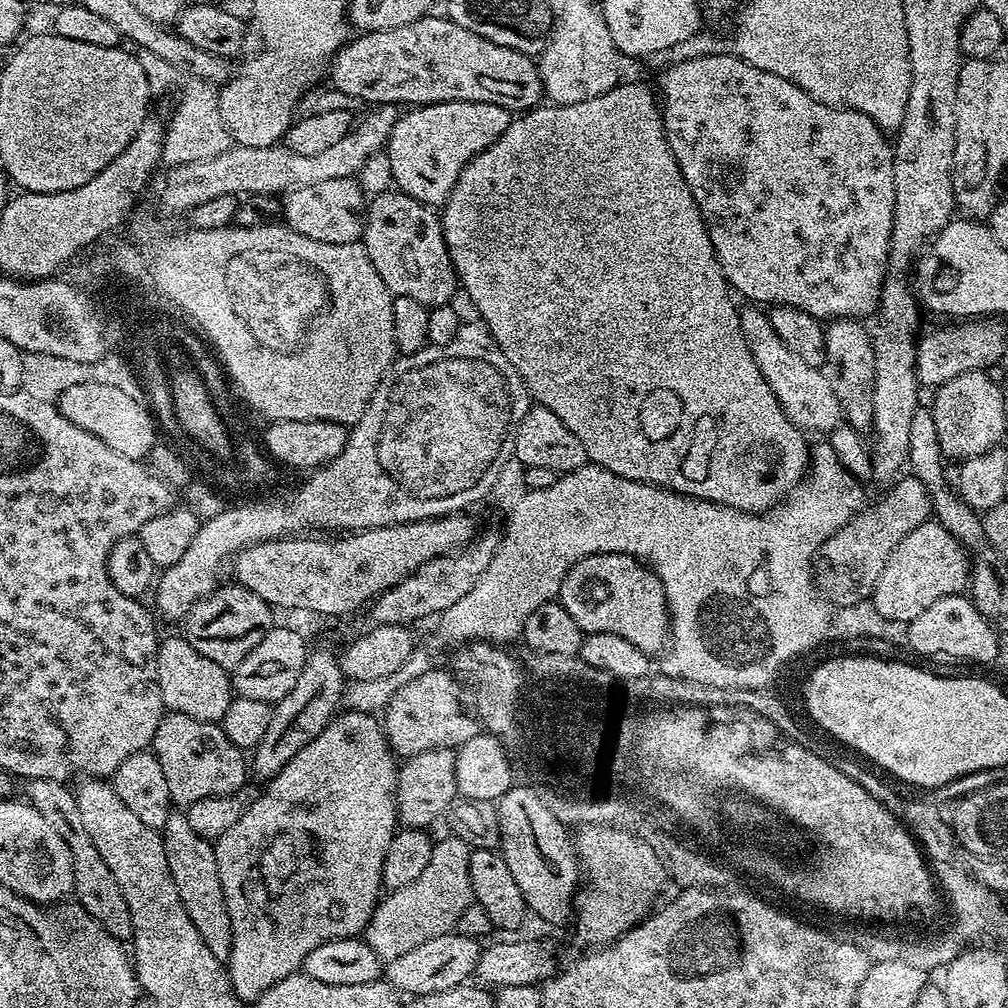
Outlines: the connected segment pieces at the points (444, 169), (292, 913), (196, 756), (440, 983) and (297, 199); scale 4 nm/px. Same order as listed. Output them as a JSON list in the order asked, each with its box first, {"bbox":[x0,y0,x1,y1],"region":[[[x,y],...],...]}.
[{"bbox":[386,100,514,206],"region":[[[446,100],[443,104],[422,104],[397,119],[394,130],[386,145],[386,155],[390,160],[390,179],[395,187],[419,204],[443,206],[454,190],[462,170],[479,152],[484,152],[502,133],[512,125],[514,116],[508,109],[483,100]]]},{"bbox":[215,710,398,1002],"region":[[[344,710],[339,713],[327,726],[326,730],[322,730],[322,734],[318,734],[318,738],[314,738],[314,742],[310,742],[310,746],[303,748],[296,757],[293,758],[283,770],[276,775],[273,780],[267,781],[264,793],[253,802],[252,805],[245,807],[241,811],[238,822],[234,822],[234,826],[230,826],[230,830],[226,830],[226,834],[222,834],[220,839],[215,841],[216,861],[218,862],[218,874],[222,878],[222,894],[226,898],[226,910],[230,914],[230,930],[232,931],[232,945],[230,946],[230,954],[226,961],[226,971],[228,980],[232,984],[232,992],[237,1000],[241,1002],[253,1002],[258,999],[264,991],[274,986],[276,982],[280,982],[282,978],[295,973],[301,967],[306,958],[306,954],[310,954],[310,950],[314,950],[318,946],[327,944],[330,940],[346,940],[356,938],[363,933],[364,928],[368,925],[368,919],[372,916],[373,910],[376,908],[378,901],[382,896],[382,862],[386,858],[386,850],[390,846],[392,837],[398,828],[398,805],[396,802],[396,773],[398,771],[398,760],[391,748],[388,746],[388,740],[384,736],[384,729],[381,721],[375,715],[367,712],[358,712],[355,710]]]},{"bbox":[150,712,250,806],"region":[[[168,712],[160,719],[160,725],[150,748],[156,753],[158,762],[162,766],[162,774],[166,774],[166,786],[170,786],[170,798],[176,806],[191,806],[215,796],[236,796],[244,784],[244,779],[249,779],[250,776],[250,764],[246,759],[245,749],[234,746],[234,742],[226,738],[219,723],[196,720],[193,716],[181,712]]]},{"bbox":[386,930,481,994],"region":[[[453,930],[422,942],[422,946],[410,950],[405,956],[387,961],[386,980],[404,994],[440,992],[444,988],[453,988],[465,983],[475,973],[480,950],[481,945],[473,937],[462,936]]]},{"bbox":[282,176,366,246],"region":[[[350,176],[314,182],[314,186],[296,188],[285,195],[282,216],[287,227],[306,238],[314,238],[320,246],[324,242],[355,244],[364,234],[366,193],[359,179]]]}]

